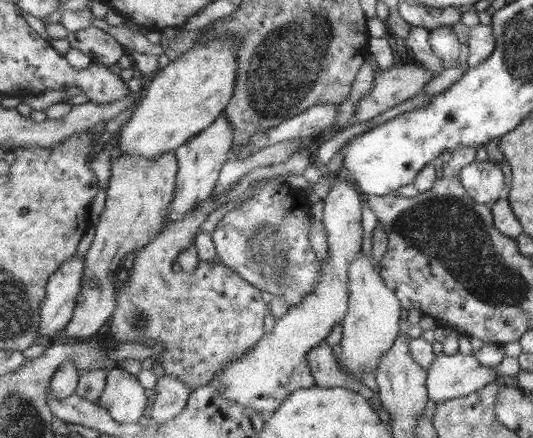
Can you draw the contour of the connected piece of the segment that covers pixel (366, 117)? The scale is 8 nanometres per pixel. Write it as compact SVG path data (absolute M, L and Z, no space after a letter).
M395 64L387 70L375 70L373 88L360 101L351 117L351 126L365 123L416 97L434 79L433 72L415 64Z

